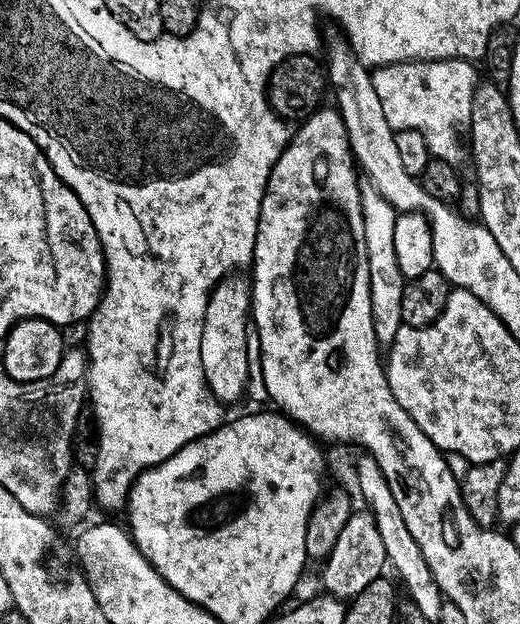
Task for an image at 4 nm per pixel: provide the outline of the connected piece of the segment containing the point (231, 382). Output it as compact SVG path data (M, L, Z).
M229 275L217 283L206 303L206 315L202 327L202 371L206 375L206 383L210 391L221 401L236 401L245 396L248 387L248 372L250 363L246 363L246 355L250 352L250 314L252 311L252 287L247 276Z

